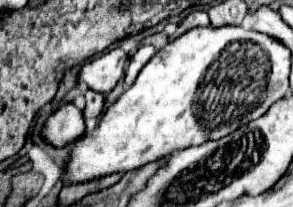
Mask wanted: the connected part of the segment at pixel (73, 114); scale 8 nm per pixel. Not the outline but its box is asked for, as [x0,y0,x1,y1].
[41,105,85,147]

